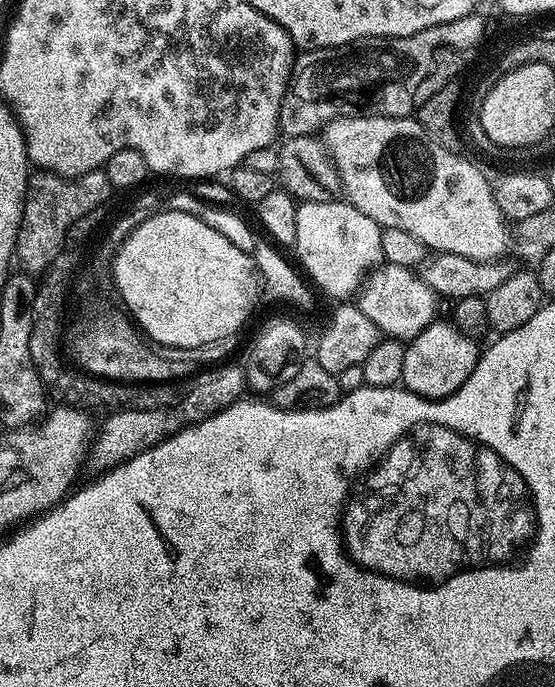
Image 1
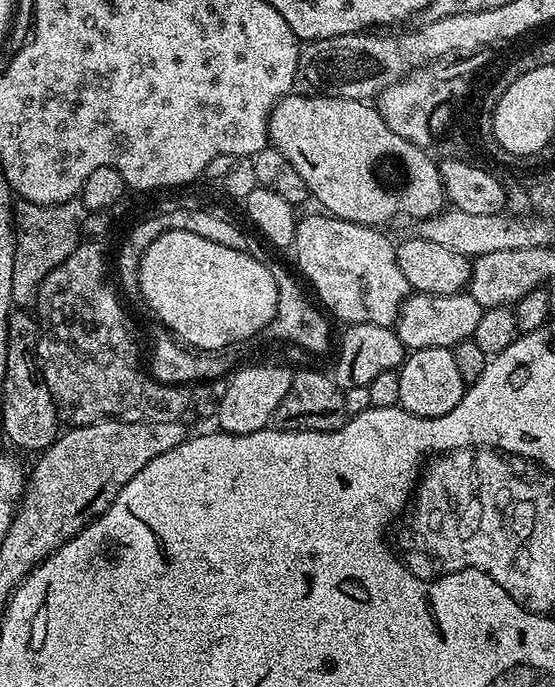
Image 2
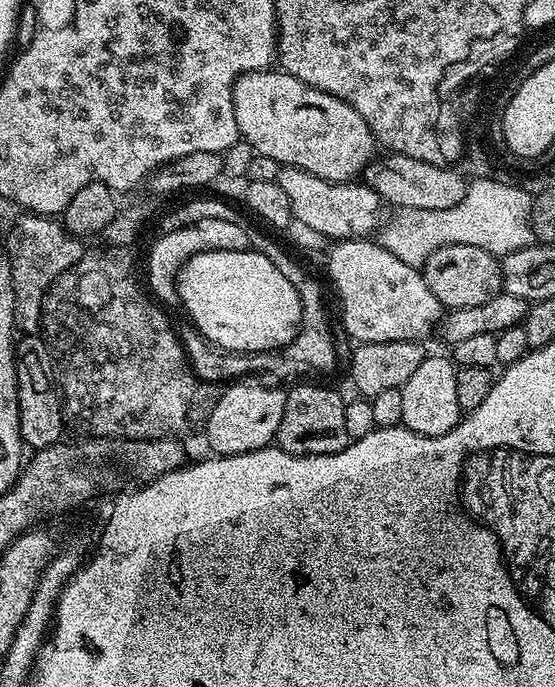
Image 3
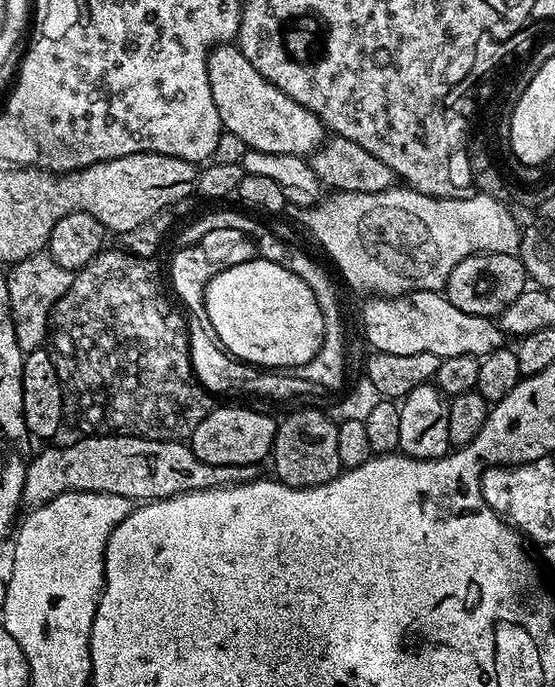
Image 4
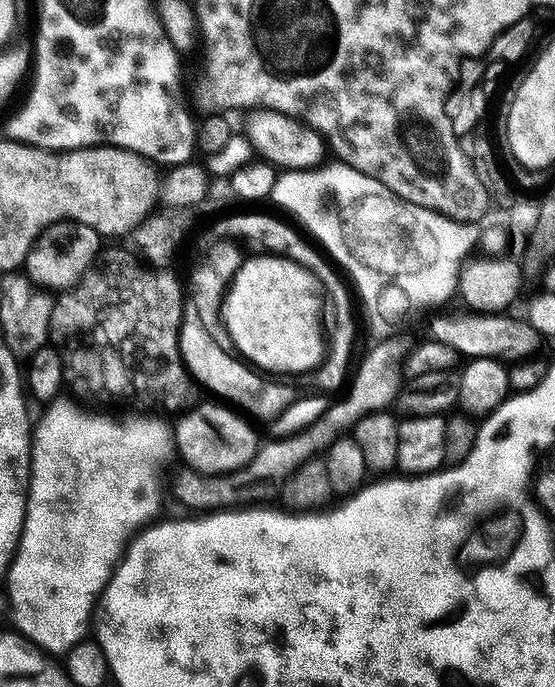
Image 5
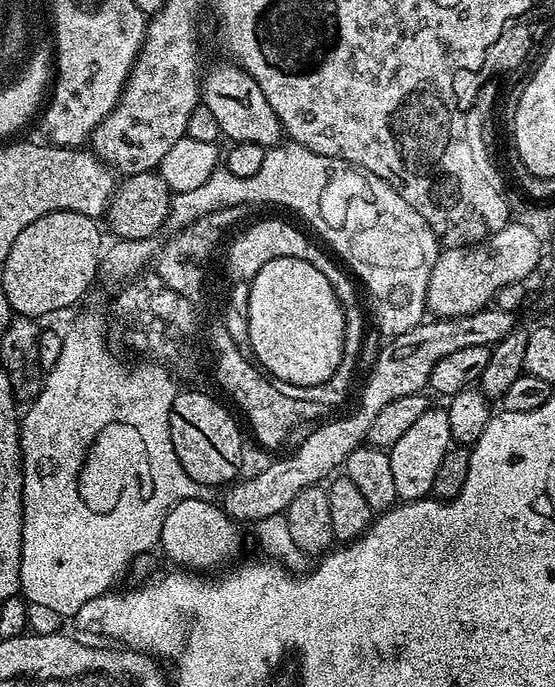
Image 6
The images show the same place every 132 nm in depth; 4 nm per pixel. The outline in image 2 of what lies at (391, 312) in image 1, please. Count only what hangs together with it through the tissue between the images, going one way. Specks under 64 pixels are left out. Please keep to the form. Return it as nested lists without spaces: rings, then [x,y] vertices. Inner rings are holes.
[[[467,291],[454,294],[426,294],[417,292],[409,295],[400,307],[400,316],[396,319],[395,330],[405,349],[450,348],[469,339],[482,318],[485,307],[480,305]]]

